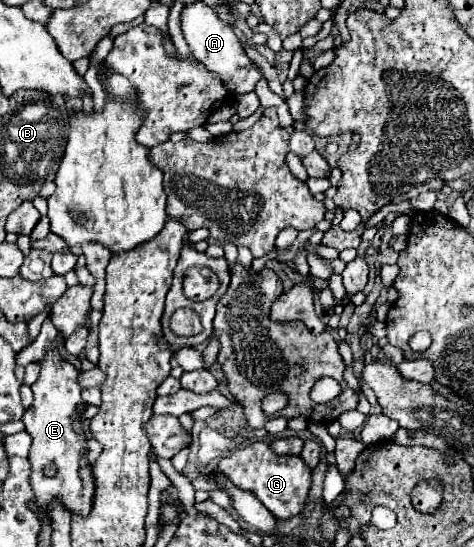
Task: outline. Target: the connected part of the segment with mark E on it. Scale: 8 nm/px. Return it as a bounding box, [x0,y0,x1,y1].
[23,334,93,516]

